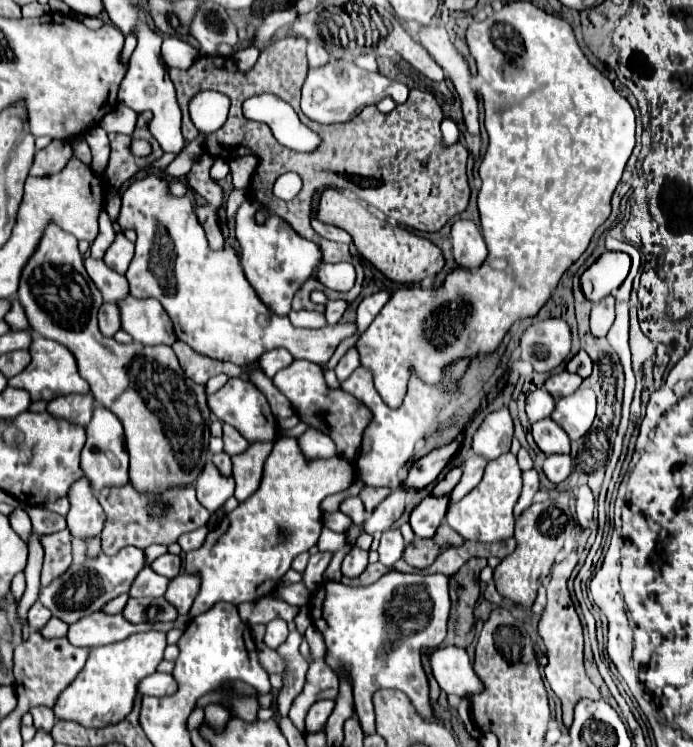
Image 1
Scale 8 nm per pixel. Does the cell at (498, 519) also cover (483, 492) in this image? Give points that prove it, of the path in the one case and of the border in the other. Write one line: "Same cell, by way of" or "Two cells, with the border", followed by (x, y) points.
Same cell, by way of (495, 499)

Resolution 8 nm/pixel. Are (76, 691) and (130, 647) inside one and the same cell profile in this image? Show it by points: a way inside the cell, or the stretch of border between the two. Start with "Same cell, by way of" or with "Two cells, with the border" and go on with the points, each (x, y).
Same cell, by way of (108, 674)

